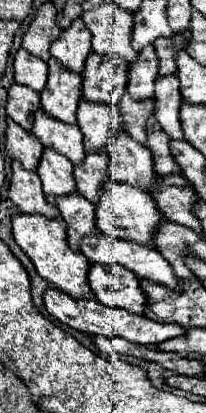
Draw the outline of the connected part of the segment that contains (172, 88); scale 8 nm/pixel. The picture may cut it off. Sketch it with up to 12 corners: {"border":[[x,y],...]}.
{"border":[[157,75],[155,117],[171,139],[183,139],[177,75]]}

